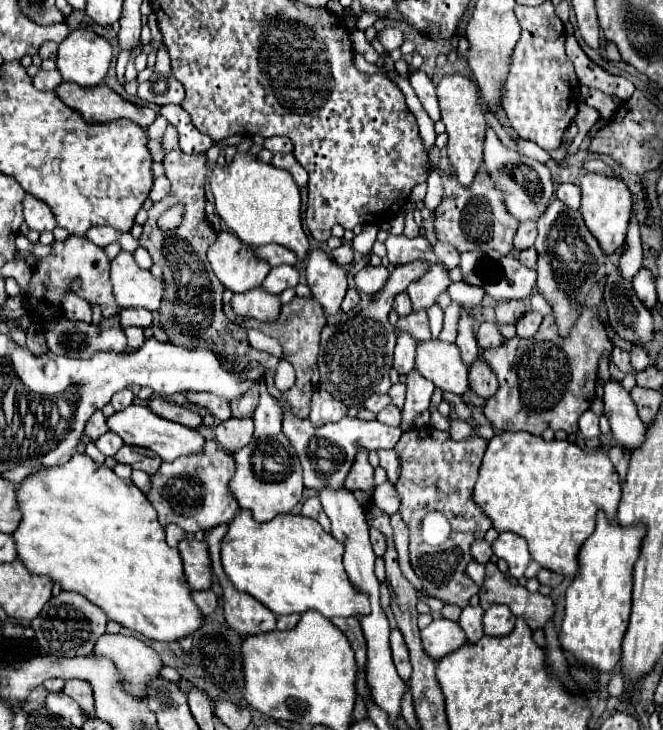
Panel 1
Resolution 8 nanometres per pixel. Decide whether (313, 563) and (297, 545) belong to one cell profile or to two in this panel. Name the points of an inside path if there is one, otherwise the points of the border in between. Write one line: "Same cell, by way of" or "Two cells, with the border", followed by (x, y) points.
Same cell, by way of (301, 558)

